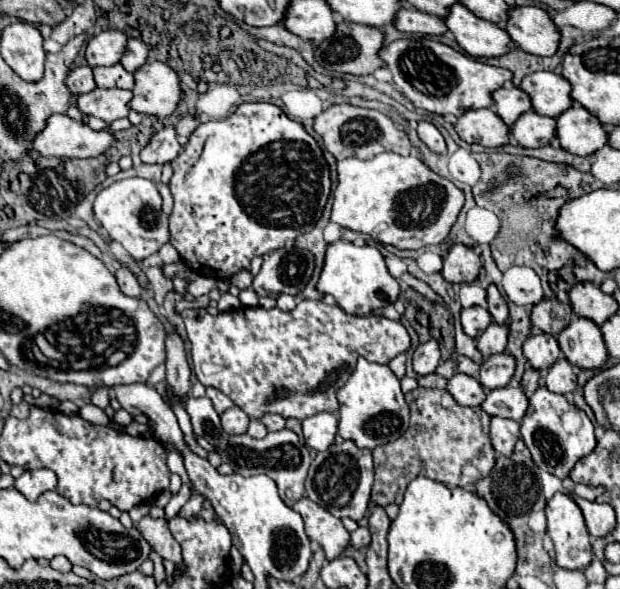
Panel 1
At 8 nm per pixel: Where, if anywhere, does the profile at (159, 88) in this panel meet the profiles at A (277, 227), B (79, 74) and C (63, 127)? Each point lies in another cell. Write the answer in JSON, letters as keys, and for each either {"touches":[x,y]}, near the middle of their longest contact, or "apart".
{"A":"apart","B":"apart","C":"apart"}

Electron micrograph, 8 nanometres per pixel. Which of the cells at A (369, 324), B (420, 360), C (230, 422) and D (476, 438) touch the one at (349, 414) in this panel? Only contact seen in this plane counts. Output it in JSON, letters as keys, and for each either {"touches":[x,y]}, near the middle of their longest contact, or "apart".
{"A":{"touches":[351,374]},"B":"apart","C":"apart","D":{"touches":[407,427]}}

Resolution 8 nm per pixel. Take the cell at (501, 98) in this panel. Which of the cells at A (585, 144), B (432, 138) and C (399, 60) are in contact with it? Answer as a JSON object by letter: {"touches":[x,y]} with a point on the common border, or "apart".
{"A":"apart","B":"apart","C":{"touches":[498,90]}}

